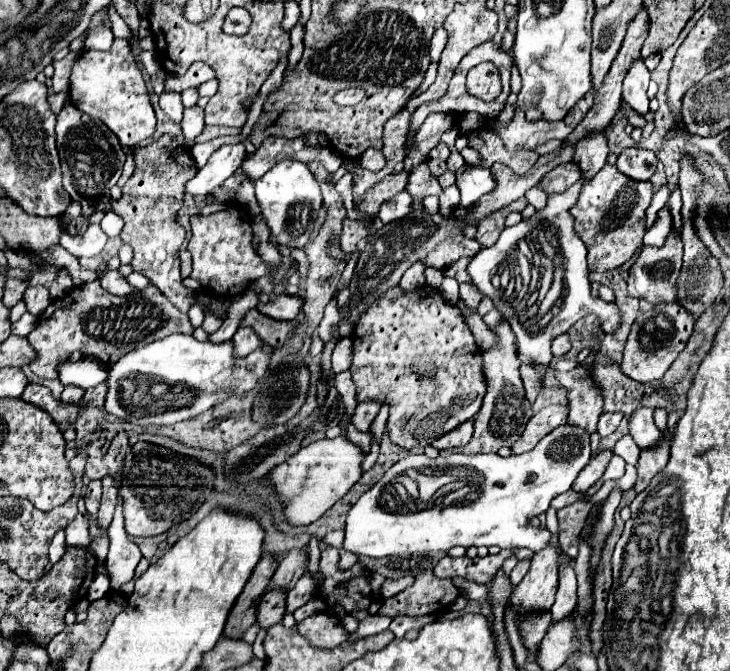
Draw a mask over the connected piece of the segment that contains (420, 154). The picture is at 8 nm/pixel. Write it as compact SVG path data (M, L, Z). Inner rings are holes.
M435 112L425 118L423 126L417 130L415 148L405 156L405 170L413 172L417 166L425 162L425 156L441 142L441 134L455 124L455 112Z

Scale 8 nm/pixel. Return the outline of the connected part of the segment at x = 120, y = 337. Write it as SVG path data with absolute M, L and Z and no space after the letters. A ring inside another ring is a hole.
M99 280L73 288L65 298L57 298L39 316L37 328L27 336L39 358L31 364L31 372L39 378L57 378L57 368L75 350L101 360L105 366L117 362L129 350L147 346L171 334L193 334L195 328L187 314L181 314L155 286L135 292L133 296L113 296L105 292Z

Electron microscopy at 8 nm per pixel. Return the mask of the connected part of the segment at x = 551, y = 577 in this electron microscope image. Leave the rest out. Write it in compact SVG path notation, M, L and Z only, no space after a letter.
M547 510L547 528L551 532L551 542L543 550L539 550L533 560L531 568L525 578L517 584L515 592L511 594L513 608L519 610L549 610L557 584L559 584L559 558L563 554L559 540L557 540L557 510Z

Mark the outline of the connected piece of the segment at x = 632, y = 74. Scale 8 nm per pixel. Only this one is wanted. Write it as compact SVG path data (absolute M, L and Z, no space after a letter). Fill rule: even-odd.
M637 58L633 66L629 68L625 82L623 82L623 100L637 112L645 114L649 110L649 96L647 96L647 86L649 86L649 70L643 64L643 58Z

